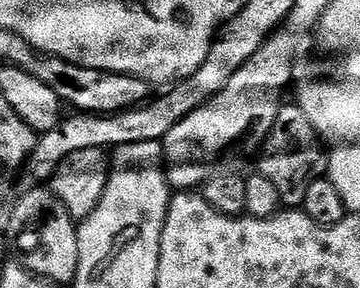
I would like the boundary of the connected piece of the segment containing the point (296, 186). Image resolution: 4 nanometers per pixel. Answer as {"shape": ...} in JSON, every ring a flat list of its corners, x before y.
{"shape":[[288,104,280,108,274,119,274,127,270,127,270,135,264,140,258,172,274,185,281,206,285,210,296,211,303,206,306,191,325,176,326,153,314,127,310,127,310,119,302,115,300,106]]}

